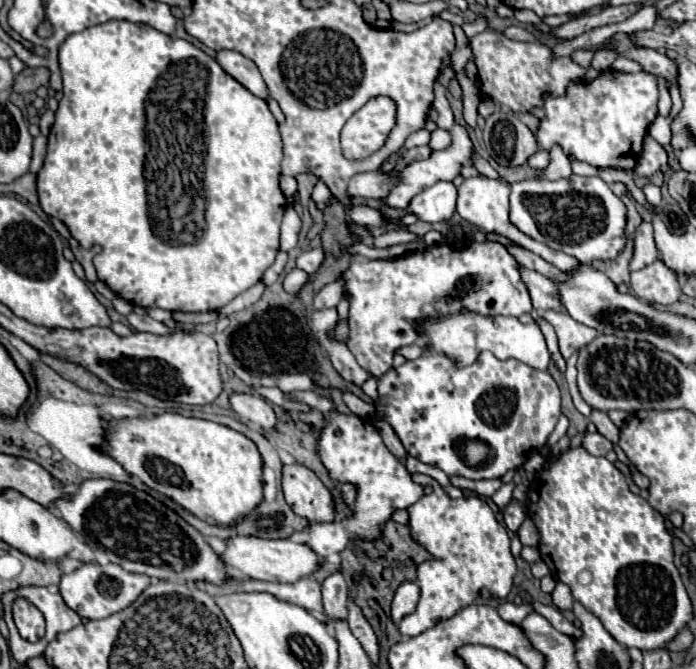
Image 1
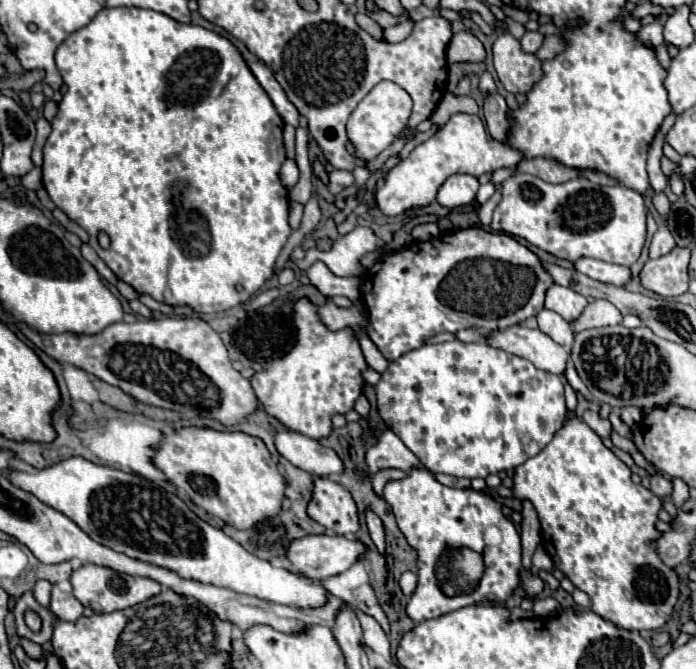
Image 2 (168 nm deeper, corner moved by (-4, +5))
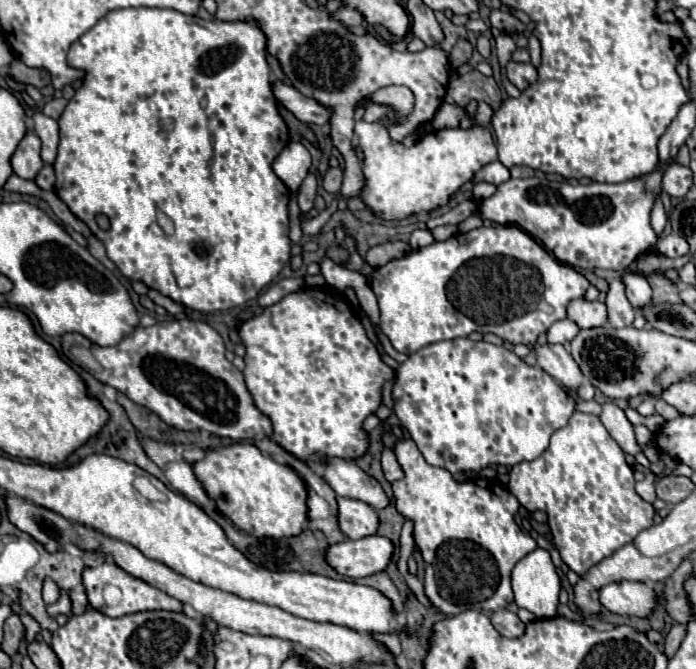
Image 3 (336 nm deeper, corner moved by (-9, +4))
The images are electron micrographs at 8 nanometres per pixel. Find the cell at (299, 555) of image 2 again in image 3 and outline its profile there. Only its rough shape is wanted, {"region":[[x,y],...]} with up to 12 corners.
{"region":[[388,537],[346,539],[328,551],[344,577],[382,573],[394,553]]}

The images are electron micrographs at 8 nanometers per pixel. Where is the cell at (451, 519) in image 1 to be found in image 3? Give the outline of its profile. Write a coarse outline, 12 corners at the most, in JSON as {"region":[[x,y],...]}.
{"region":[[412,439],[394,453],[424,589],[448,615],[514,601],[536,549],[498,479],[456,481]]}

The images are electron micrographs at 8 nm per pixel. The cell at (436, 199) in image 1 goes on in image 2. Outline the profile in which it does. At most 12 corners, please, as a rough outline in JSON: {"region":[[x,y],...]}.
{"region":[[469,174],[449,176],[437,202],[449,210],[475,200],[479,182]]}

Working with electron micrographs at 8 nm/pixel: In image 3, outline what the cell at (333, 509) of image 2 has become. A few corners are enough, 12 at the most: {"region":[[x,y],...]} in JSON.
{"region":[[338,497],[340,529],[350,539],[374,535],[378,513]]}

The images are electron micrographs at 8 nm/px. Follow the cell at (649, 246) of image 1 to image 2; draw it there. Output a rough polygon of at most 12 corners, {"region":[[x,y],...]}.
{"region":[[659,226],[649,244],[649,258],[673,250],[673,236]]}

